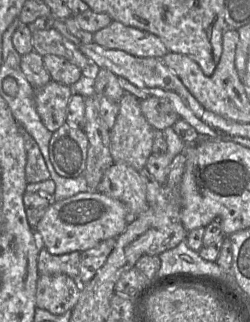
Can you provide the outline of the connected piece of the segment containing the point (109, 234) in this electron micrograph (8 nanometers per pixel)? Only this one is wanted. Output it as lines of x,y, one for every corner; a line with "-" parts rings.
88,190
51,202
39,221
35,233
39,239
40,248
44,247
53,255
62,255
88,250
109,238
116,239
126,229
129,219
129,212
121,201
97,190

